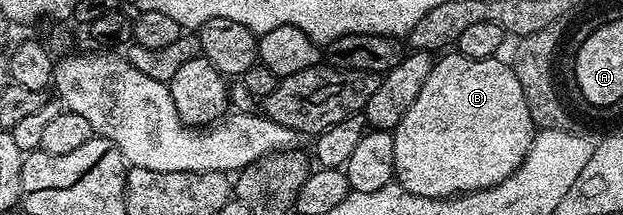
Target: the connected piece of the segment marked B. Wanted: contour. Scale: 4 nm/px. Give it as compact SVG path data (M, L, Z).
M457 51L443 56L436 60L433 71L429 71L429 79L425 79L425 87L421 87L421 95L413 99L413 107L405 111L405 119L401 119L393 131L394 180L405 191L422 197L458 197L509 179L509 175L521 167L531 139L537 132L537 126L529 115L525 91L521 91L521 83L508 62L506 65L499 61L498 56L474 61Z

